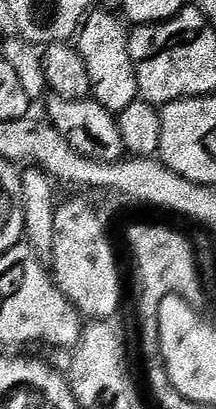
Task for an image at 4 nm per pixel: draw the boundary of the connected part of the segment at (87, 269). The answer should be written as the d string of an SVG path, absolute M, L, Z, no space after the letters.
M64 202L55 207L53 252L50 261L50 274L56 287L62 291L74 309L88 320L112 320L120 310L120 273L121 263L112 264L107 243L104 242L101 227L105 219L96 215L94 207L86 202Z

